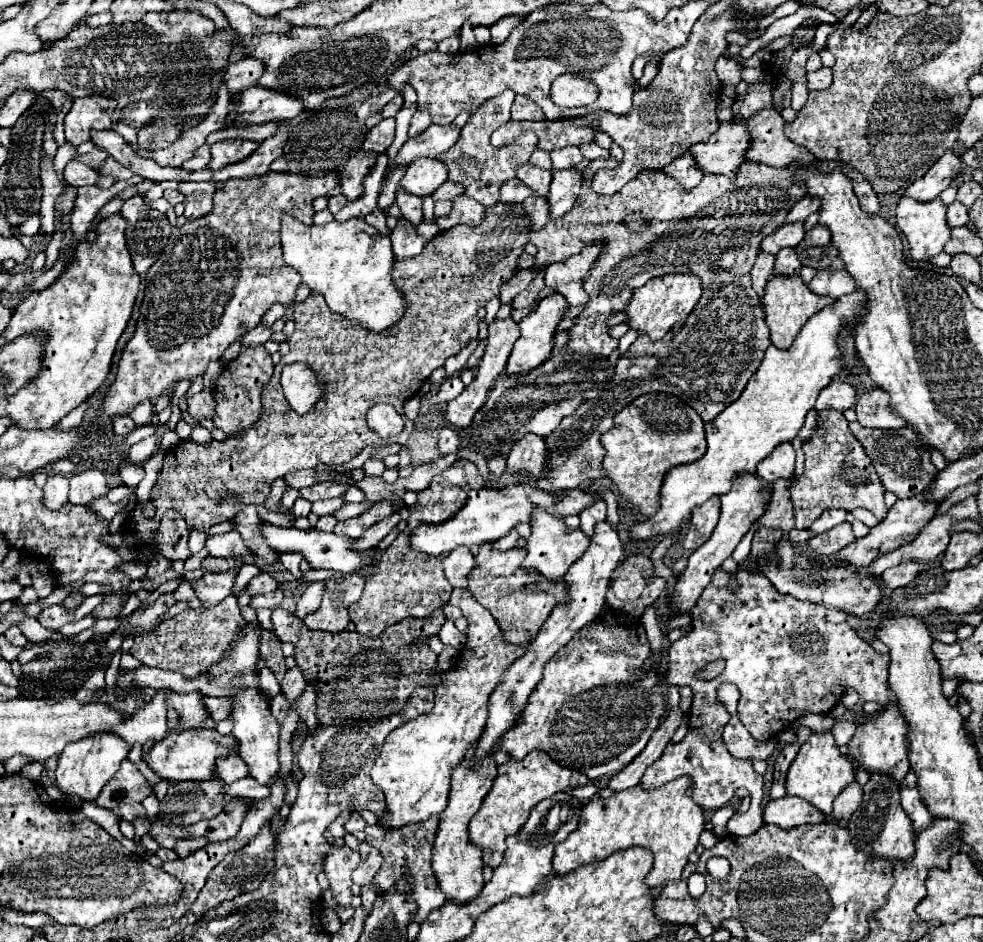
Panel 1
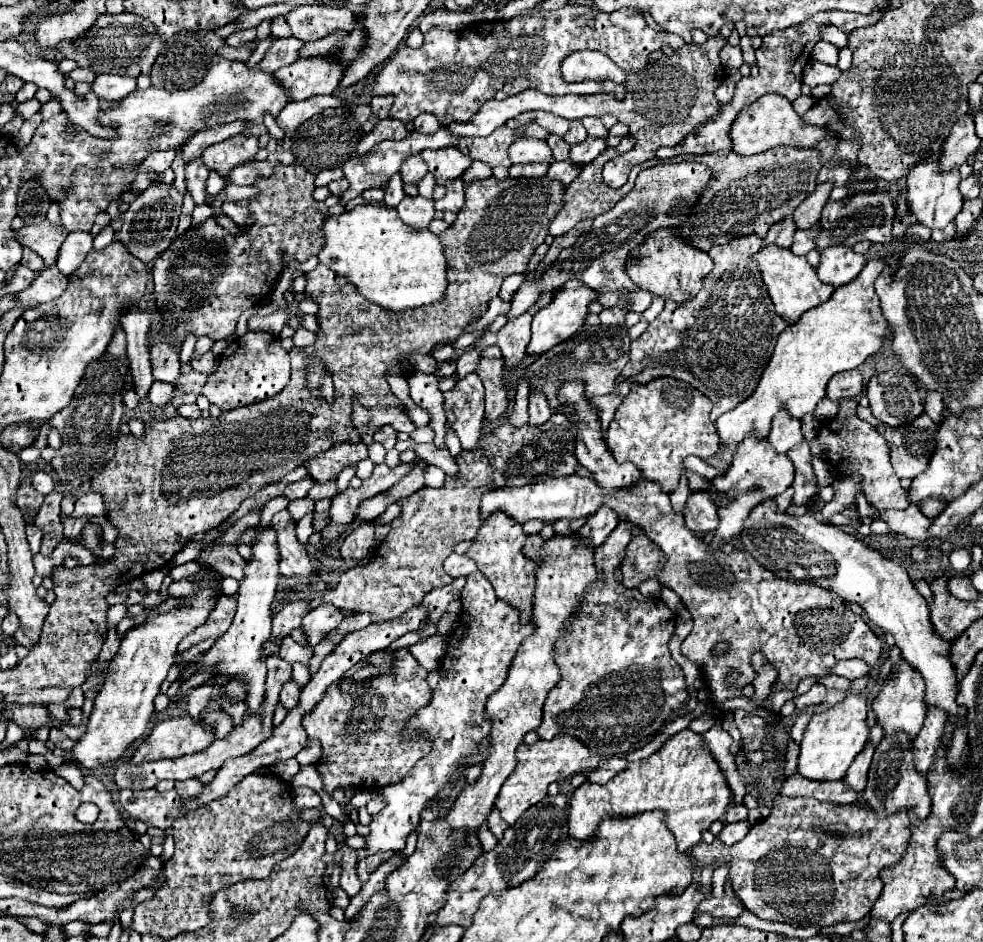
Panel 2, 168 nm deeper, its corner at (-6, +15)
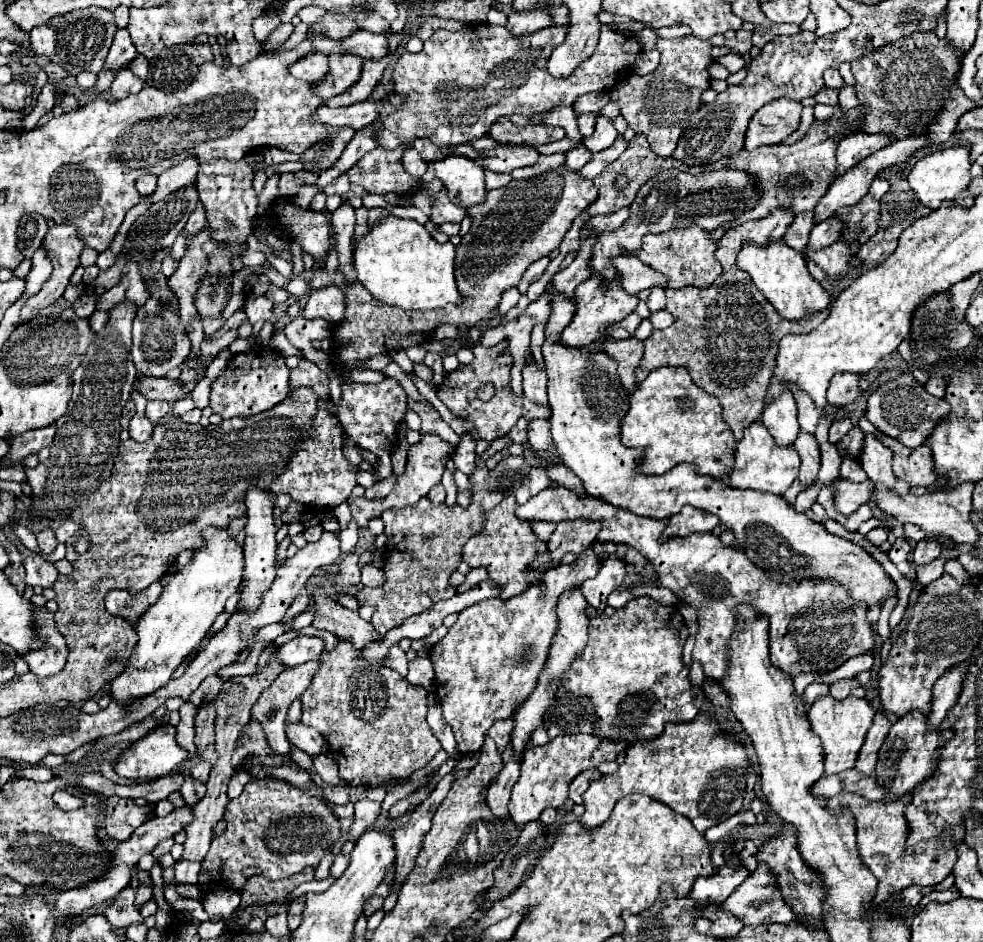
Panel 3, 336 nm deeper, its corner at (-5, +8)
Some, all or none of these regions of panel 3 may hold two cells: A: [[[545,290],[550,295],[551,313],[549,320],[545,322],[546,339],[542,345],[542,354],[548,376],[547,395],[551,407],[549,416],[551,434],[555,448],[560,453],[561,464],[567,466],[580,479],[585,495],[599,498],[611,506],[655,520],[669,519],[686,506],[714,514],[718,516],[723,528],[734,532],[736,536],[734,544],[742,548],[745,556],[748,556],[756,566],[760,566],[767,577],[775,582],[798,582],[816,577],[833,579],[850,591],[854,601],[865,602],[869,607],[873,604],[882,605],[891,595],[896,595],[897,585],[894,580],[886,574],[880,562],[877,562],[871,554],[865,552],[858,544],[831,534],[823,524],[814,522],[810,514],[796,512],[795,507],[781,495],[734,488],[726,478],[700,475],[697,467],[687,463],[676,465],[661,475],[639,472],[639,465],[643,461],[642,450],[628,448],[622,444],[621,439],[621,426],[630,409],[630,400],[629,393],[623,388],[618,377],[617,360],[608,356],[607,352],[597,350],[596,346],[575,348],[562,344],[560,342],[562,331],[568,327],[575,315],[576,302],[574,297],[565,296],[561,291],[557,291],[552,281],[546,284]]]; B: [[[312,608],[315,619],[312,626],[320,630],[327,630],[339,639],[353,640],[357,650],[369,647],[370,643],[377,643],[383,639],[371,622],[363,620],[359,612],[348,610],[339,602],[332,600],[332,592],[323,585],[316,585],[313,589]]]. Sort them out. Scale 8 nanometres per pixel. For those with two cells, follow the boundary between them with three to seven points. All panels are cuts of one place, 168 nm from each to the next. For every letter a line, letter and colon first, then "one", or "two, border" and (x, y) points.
A: one
B: one

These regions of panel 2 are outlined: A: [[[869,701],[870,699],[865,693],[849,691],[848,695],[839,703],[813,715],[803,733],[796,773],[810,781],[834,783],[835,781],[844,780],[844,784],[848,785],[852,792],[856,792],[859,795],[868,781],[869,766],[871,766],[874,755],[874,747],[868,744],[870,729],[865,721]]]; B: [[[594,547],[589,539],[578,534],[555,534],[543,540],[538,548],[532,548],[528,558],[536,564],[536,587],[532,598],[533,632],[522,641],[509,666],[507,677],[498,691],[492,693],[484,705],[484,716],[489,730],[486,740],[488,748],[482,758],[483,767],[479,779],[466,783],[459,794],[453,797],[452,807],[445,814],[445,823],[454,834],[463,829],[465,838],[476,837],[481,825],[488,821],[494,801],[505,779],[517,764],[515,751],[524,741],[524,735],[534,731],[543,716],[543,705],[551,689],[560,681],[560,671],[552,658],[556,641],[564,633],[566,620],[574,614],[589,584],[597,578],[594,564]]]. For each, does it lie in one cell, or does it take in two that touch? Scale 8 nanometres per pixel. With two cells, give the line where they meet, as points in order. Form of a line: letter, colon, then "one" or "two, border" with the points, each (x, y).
A: two, border (867, 744), (850, 763), (844, 779)
B: one

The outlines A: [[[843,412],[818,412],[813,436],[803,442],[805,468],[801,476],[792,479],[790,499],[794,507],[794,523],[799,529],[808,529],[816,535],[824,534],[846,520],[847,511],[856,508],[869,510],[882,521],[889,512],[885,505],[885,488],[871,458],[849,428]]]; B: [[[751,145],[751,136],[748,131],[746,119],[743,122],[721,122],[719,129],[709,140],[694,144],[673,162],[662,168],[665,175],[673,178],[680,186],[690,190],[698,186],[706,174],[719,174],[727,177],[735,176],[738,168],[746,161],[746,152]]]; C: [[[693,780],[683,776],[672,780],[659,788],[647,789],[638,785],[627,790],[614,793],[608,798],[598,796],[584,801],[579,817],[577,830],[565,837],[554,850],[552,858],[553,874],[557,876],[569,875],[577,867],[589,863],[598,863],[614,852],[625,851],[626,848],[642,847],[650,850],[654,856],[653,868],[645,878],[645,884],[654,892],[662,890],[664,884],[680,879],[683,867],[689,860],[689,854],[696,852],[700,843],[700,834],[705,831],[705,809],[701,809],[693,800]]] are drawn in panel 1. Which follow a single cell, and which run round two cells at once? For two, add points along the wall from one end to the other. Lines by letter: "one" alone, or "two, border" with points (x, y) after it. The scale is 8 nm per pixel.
A: two, border (846, 511), (842, 508), (827, 508), (810, 525), (809, 529)
B: two, border (690, 150), (697, 166), (704, 174)
C: one

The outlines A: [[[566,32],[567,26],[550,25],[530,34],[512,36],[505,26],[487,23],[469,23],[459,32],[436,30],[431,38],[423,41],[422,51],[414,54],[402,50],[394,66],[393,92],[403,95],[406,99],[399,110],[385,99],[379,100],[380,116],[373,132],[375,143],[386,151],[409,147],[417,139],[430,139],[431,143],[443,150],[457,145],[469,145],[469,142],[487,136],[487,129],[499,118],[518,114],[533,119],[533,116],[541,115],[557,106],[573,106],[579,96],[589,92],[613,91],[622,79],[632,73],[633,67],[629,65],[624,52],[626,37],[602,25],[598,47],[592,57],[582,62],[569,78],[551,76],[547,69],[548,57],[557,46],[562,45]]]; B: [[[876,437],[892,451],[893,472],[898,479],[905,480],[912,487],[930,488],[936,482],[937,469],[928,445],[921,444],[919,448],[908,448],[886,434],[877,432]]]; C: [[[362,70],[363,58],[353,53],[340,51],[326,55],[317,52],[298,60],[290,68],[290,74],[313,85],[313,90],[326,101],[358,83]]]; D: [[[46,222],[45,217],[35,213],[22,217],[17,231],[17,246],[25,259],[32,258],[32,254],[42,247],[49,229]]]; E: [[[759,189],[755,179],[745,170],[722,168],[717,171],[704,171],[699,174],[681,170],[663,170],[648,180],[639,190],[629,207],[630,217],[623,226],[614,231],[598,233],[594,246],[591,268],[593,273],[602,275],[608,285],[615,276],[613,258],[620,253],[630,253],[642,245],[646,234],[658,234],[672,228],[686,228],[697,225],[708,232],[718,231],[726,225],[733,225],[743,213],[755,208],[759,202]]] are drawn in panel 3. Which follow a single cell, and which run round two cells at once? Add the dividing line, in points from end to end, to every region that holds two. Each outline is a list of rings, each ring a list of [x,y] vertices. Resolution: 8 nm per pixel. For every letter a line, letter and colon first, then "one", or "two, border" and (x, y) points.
A: one
B: one
C: two, border (328, 55), (327, 77), (322, 82), (312, 84)
D: one
E: one

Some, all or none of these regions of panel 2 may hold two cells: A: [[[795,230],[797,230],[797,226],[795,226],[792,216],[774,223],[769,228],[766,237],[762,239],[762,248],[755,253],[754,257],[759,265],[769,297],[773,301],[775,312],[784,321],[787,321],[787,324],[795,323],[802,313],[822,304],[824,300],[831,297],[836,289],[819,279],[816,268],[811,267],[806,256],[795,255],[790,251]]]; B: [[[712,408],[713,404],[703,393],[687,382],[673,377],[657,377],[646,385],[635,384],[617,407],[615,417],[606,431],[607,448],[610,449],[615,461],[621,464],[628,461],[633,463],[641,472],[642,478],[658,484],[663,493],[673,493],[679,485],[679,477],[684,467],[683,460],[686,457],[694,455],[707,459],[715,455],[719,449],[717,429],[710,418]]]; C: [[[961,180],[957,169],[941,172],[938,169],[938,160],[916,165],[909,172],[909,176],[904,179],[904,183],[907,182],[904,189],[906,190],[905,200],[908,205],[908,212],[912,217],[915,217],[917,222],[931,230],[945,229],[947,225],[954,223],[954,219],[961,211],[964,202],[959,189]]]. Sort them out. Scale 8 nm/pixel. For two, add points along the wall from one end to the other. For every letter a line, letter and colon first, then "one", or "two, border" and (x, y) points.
A: two, border (762, 246), (776, 244), (789, 248)
B: one
C: one

